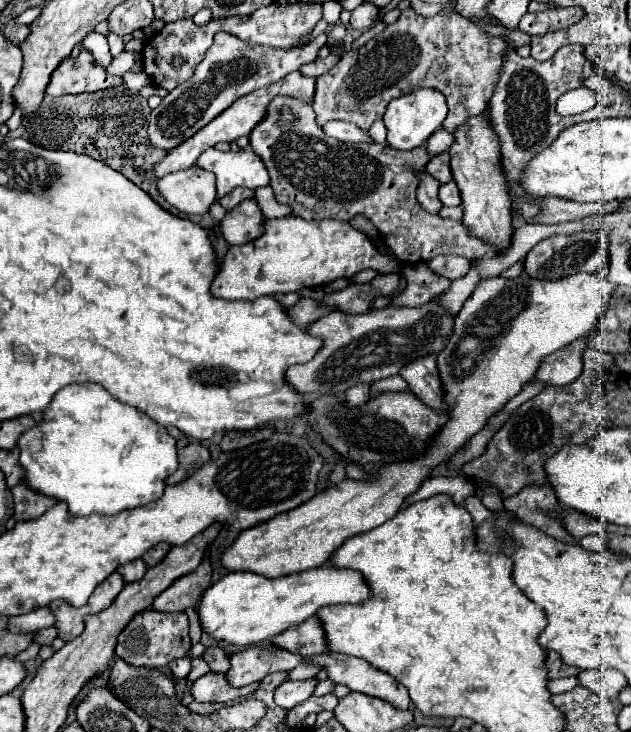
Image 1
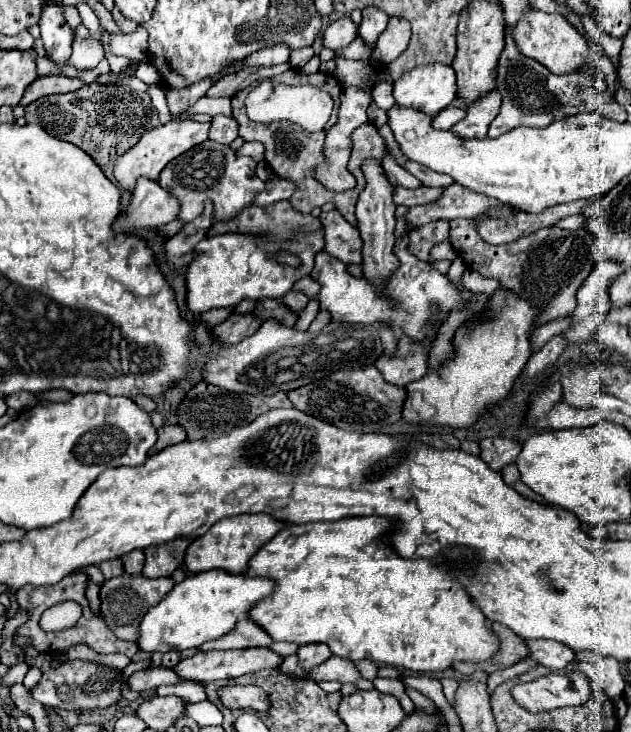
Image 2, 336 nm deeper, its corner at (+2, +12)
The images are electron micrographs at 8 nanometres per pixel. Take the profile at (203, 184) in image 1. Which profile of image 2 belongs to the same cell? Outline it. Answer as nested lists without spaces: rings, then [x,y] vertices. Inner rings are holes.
[[[139,178],[129,206],[113,222],[113,232],[129,234],[135,228],[163,226],[177,218],[177,208],[177,200],[157,182]]]

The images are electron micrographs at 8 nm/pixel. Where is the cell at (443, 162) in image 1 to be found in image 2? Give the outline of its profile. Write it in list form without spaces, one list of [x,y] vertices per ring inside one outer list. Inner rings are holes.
[[[489,92],[473,108],[467,108],[467,116],[457,122],[451,132],[463,136],[463,138],[483,138],[487,134],[489,124],[495,120],[501,108],[501,96],[499,92]]]

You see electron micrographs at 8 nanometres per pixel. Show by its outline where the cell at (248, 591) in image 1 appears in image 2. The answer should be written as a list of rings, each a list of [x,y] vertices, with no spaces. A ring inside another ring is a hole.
[[[209,570],[201,574],[187,576],[149,612],[139,624],[137,646],[141,652],[169,652],[169,650],[187,650],[197,648],[207,640],[221,638],[231,632],[233,626],[247,616],[259,600],[273,592],[273,582],[265,578],[247,578],[243,574],[229,574],[225,570]]]

